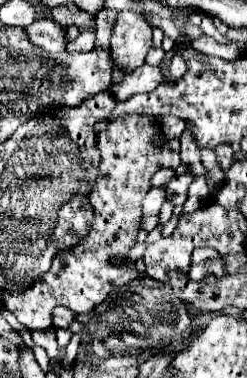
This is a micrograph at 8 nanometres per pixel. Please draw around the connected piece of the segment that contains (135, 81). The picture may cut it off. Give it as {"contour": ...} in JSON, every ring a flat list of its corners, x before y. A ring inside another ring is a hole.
{"contour":[[144,64,142,68,126,74,126,78,118,84,112,86,112,94,114,98,118,98,118,102,134,96,134,94,140,94,140,92,154,92,158,84,166,82,166,74,160,66,148,66]]}

